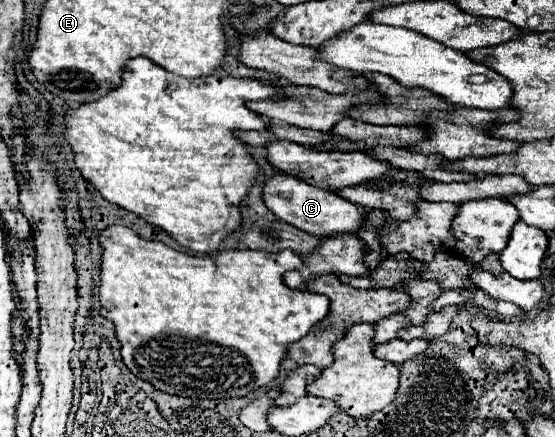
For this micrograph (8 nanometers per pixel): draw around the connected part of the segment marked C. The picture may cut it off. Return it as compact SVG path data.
M275 174L265 180L263 202L283 222L297 226L299 230L305 230L315 236L321 236L321 234L327 236L327 234L339 234L339 232L355 234L365 220L365 210L361 206L349 200L343 200L331 190L309 186L303 180L287 176L287 174Z

